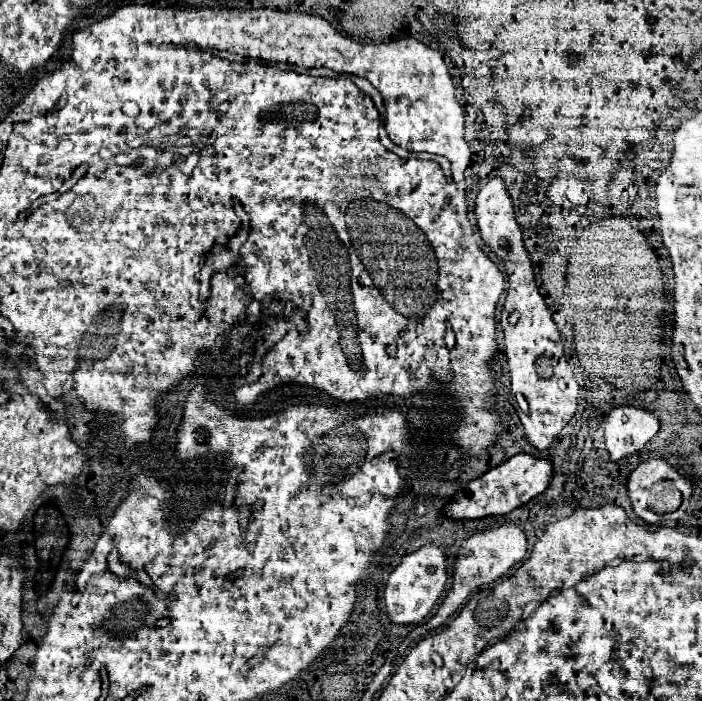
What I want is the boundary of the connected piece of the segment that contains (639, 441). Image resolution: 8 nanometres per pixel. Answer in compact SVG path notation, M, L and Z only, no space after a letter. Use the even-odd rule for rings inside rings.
M618 406L606 420L606 448L610 458L618 462L644 448L660 428L658 416L644 406Z

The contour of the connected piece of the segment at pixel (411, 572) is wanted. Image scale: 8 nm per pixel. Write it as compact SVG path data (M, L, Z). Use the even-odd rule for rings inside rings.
M426 544L416 552L410 552L394 568L384 590L384 602L388 616L396 624L420 624L432 612L434 604L442 596L448 580L448 556L442 546Z

